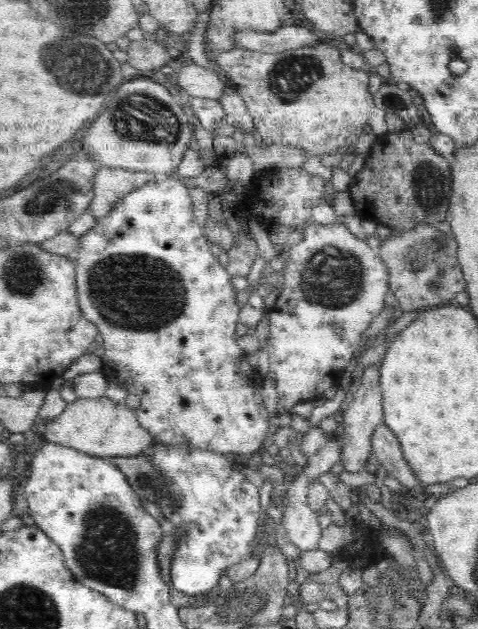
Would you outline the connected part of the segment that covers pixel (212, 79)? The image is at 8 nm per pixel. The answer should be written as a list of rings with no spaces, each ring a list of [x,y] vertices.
[[[185,59],[177,72],[177,78],[177,87],[183,88],[191,97],[219,100],[224,93],[224,82],[220,80],[216,71],[189,63]]]

